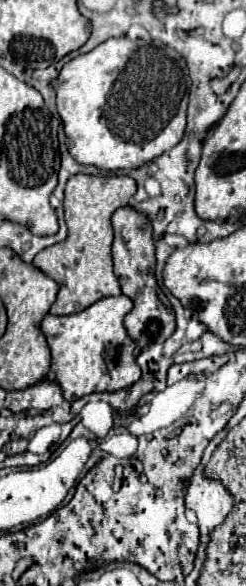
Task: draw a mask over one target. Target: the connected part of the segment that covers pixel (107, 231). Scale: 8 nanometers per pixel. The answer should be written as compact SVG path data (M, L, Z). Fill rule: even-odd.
M73 175L65 185L65 221L69 227L69 237L57 245L51 245L39 251L33 259L33 265L45 275L59 283L59 295L55 305L51 305L53 315L71 315L79 313L95 301L119 295L119 279L113 273L111 243L113 243L113 225L111 215L115 209L129 203L135 195L137 183L129 175Z

